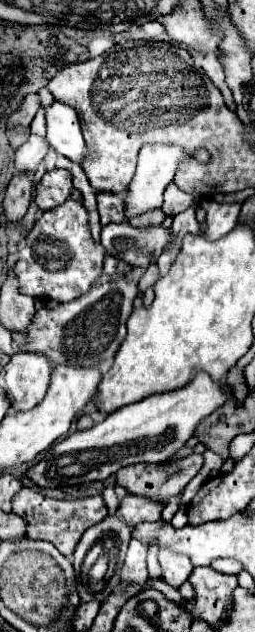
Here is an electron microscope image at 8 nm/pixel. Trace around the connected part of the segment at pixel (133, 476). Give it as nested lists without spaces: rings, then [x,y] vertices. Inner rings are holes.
[[[191,453],[169,463],[137,463],[131,467],[123,467],[117,473],[117,481],[125,487],[127,493],[165,503],[169,497],[181,493],[201,467],[203,457]]]

